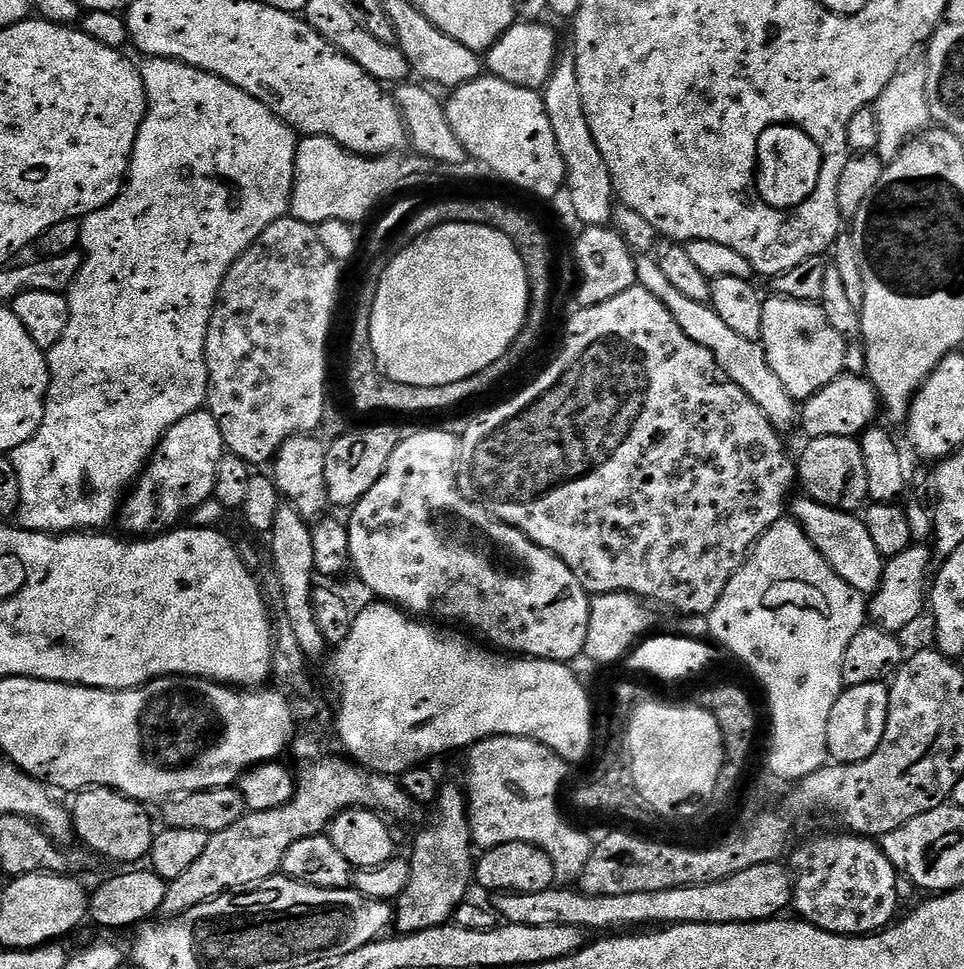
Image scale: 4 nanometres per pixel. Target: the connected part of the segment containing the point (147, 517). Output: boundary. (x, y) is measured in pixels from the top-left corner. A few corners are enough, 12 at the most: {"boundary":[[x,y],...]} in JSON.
{"boundary":[[212,413],[182,418],[156,447],[146,480],[160,508],[129,495],[132,534],[172,526],[213,499],[226,454]]}

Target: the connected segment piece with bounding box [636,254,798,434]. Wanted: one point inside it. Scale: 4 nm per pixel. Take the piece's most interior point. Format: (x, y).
(742, 359)

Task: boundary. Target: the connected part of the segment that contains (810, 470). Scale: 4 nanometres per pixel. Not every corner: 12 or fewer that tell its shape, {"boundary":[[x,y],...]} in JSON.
{"boundary":[[811,438],[798,455],[807,499],[865,507],[859,439]]}

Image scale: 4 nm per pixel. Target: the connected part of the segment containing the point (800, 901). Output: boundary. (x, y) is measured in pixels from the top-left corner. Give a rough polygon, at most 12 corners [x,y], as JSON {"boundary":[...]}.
{"boundary":[[875,839],[793,851],[794,912],[839,936],[897,919],[896,868]]}

